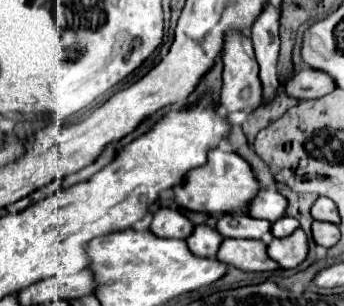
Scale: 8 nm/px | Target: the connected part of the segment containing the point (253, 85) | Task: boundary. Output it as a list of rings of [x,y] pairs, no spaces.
[[[232,35],[232,39],[228,39],[226,47],[224,47],[224,71],[222,71],[222,91],[220,91],[220,103],[228,113],[234,111],[254,111],[260,107],[262,103],[262,87],[260,87],[260,79],[256,77],[258,71],[258,63],[254,59],[254,51],[252,51],[252,41],[248,35]]]

